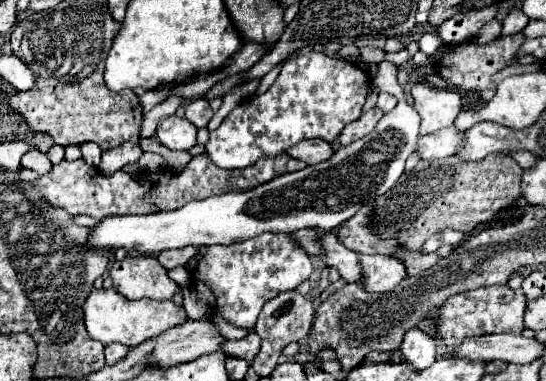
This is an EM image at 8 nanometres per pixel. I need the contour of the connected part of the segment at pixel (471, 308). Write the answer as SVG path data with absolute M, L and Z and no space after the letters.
M485 286L475 288L469 292L459 292L449 296L441 308L439 308L439 324L437 334L445 340L448 353L455 352L455 348L481 334L497 334L497 332L509 332L509 334L521 334L523 332L523 312L525 312L525 294L523 288L511 290L509 286Z

